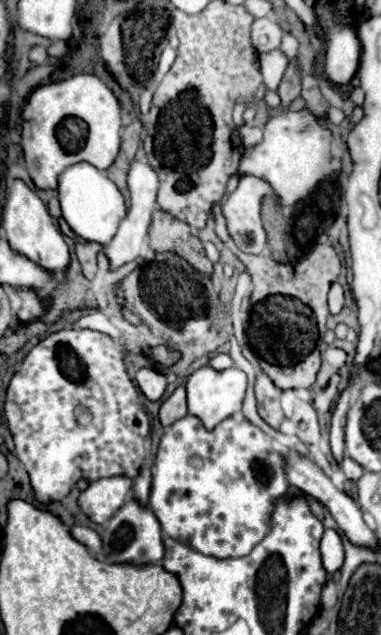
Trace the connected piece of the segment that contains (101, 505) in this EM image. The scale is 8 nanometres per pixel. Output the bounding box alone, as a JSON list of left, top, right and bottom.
[78,476,132,524]

